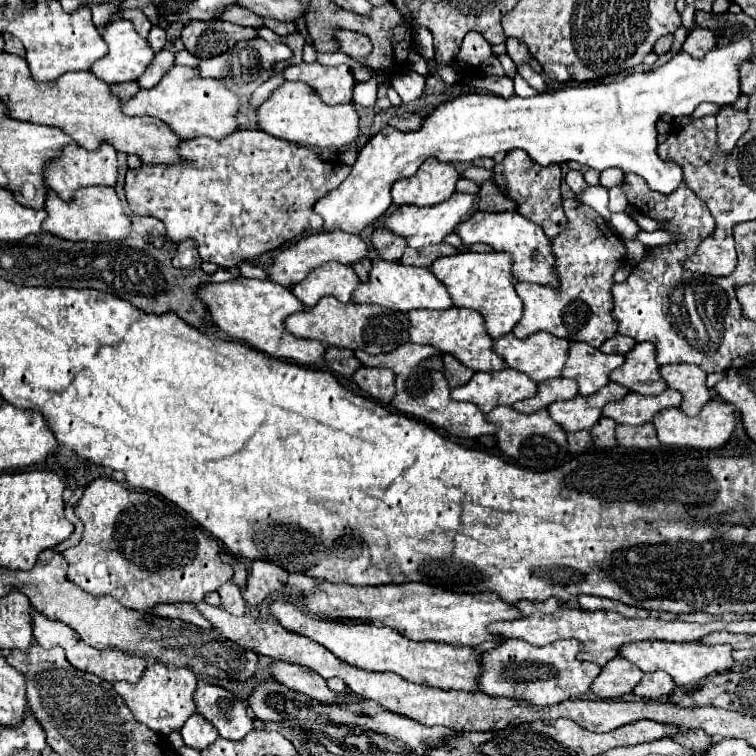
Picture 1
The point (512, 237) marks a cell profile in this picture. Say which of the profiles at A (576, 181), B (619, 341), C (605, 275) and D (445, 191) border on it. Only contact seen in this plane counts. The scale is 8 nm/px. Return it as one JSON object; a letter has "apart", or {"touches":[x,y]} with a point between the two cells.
{"A":"apart","B":"apart","C":{"touches":[554,271]},"D":"apart"}

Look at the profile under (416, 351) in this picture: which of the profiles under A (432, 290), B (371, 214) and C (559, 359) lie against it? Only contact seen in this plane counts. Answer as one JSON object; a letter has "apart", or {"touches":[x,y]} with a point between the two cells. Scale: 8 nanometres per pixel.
{"A":"apart","B":"apart","C":"apart"}

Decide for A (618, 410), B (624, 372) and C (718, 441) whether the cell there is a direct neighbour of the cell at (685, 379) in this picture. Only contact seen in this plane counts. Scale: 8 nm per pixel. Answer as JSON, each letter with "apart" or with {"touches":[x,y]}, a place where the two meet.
{"A":{"touches":[679,392]},"B":{"touches":[662,378]},"C":{"touches":[698,412]}}

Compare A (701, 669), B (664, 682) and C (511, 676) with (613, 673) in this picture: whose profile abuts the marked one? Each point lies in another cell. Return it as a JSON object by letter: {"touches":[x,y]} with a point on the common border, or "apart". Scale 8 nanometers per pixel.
{"A":{"touches":[632,663]},"B":{"touches":[638,682]},"C":{"touches":[595,677]}}

